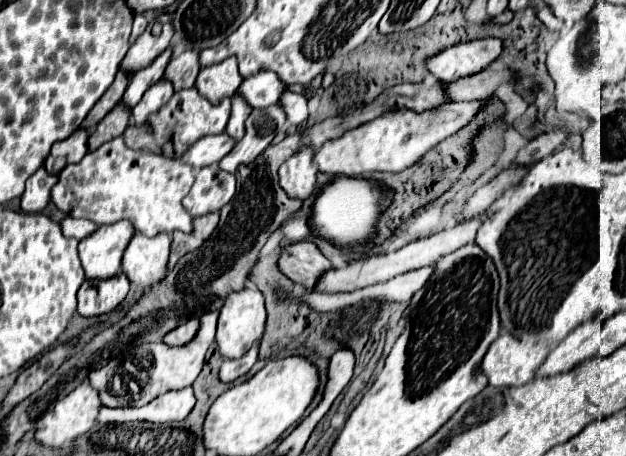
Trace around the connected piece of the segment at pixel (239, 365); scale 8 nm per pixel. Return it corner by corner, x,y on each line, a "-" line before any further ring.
252,346
252,348
244,354
244,358
238,358
238,360
234,360
234,362
224,360
222,366
220,366
220,372
218,372
220,382
234,382
236,378
248,374
256,360
258,360
258,346

